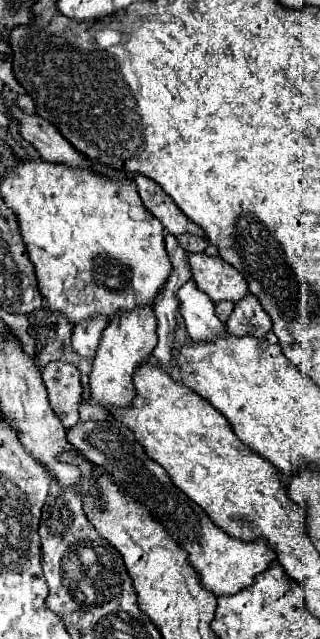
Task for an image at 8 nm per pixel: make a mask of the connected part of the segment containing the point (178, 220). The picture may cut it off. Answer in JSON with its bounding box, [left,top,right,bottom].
[134,175,204,237]

